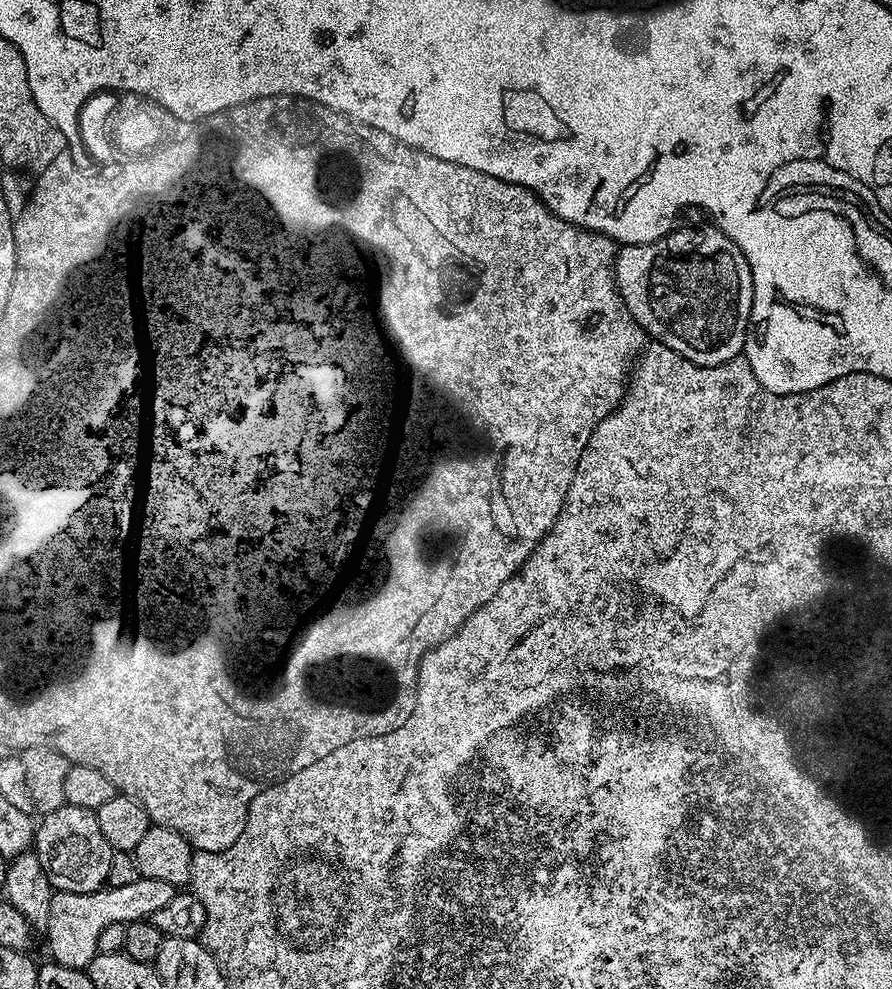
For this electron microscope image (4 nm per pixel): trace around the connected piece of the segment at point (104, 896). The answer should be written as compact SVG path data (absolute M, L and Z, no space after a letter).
M141 879L130 886L117 888L105 887L95 892L58 892L53 891L50 898L50 922L46 939L48 939L48 952L55 963L71 968L87 969L90 961L98 955L96 950L96 912L101 921L110 924L132 924L135 920L147 920L162 906L173 903L174 889L170 882Z

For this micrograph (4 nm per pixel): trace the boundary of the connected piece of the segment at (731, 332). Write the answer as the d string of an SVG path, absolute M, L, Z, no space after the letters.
M677 227L661 240L621 247L616 253L614 271L616 288L622 302L626 302L626 310L630 310L638 326L655 343L666 345L695 364L714 366L743 353L754 298L754 282L742 250L738 250L735 242L719 228L707 227Z

